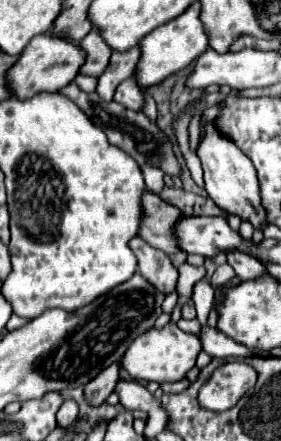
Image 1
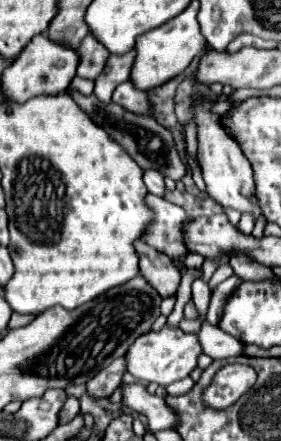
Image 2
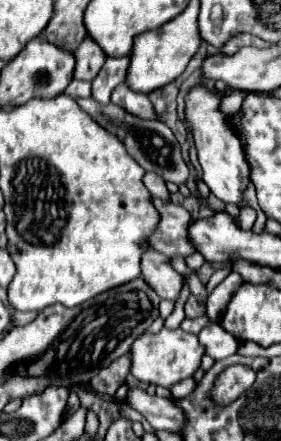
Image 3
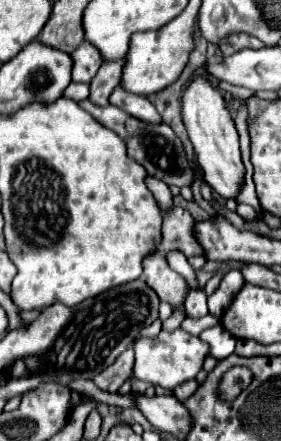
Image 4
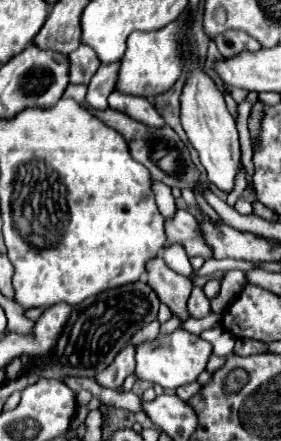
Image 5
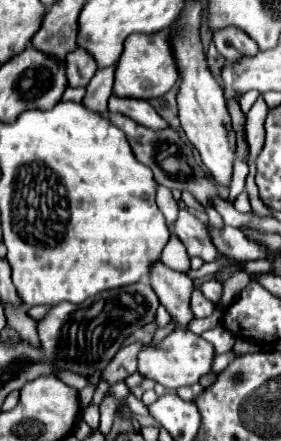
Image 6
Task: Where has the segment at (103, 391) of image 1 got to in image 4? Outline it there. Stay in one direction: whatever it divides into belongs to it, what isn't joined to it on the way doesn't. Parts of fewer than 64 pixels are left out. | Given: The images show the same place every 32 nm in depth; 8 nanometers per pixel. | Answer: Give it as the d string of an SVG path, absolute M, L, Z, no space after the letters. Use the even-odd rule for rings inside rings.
M128 348L126 352L122 352L114 364L110 364L108 368L104 368L104 372L96 374L94 376L94 382L102 388L102 390L110 390L110 392L116 392L126 378L132 376L132 348Z

